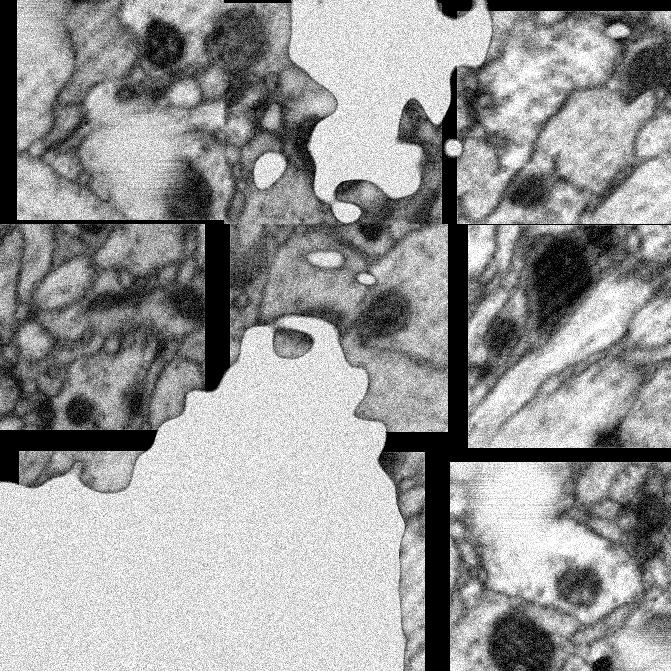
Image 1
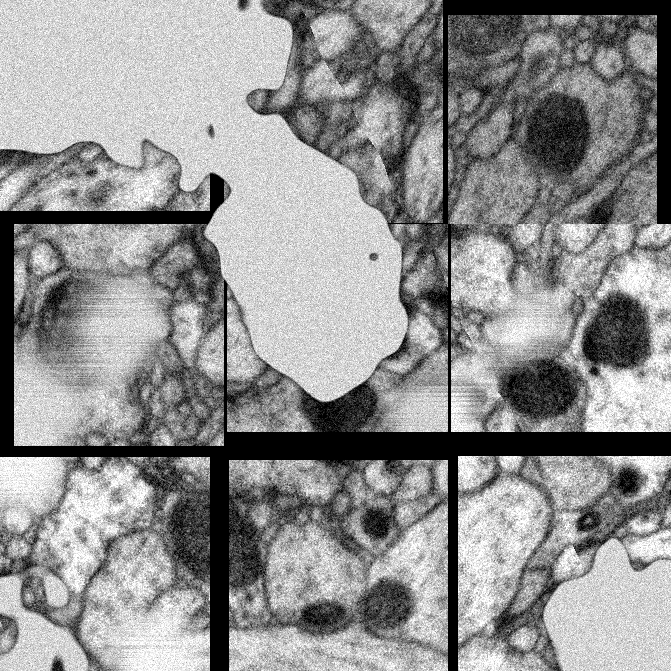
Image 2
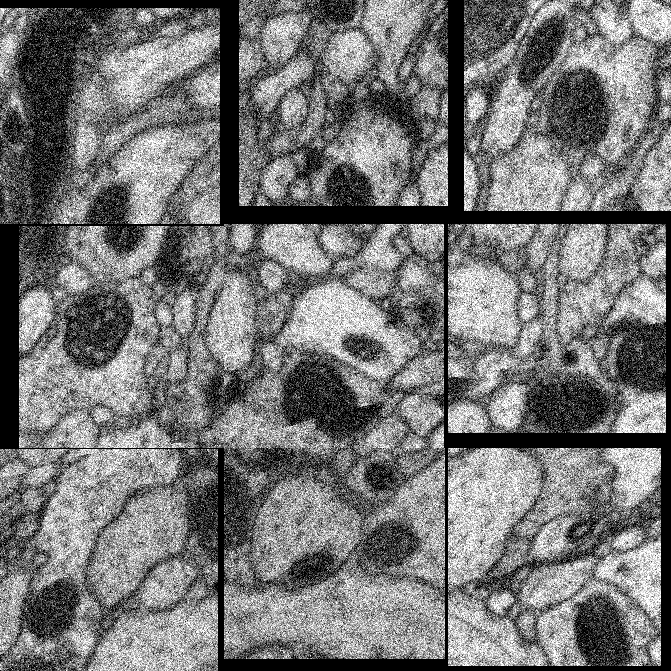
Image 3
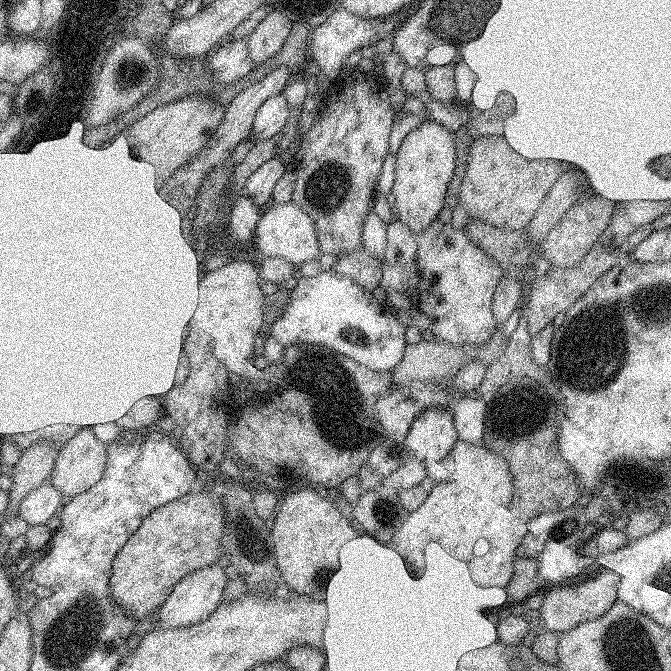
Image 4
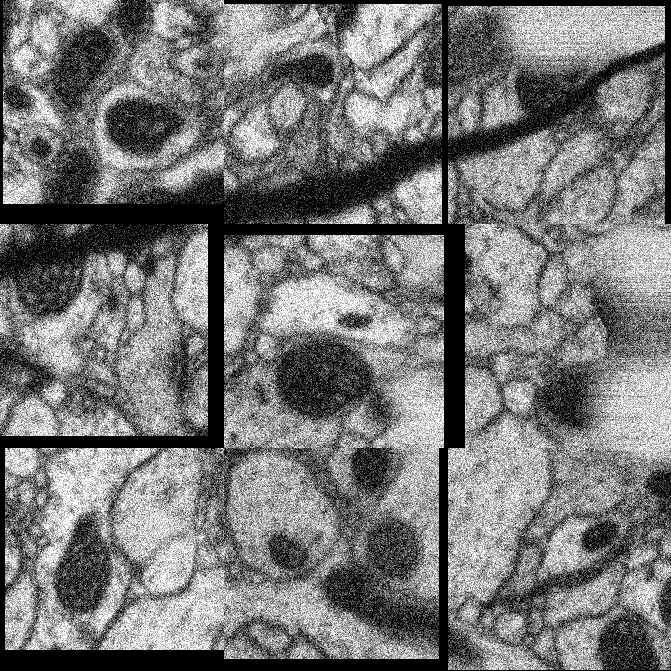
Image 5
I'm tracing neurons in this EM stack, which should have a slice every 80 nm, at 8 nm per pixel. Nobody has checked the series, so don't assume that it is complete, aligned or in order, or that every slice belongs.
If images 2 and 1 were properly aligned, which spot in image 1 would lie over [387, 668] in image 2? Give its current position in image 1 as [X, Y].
[383, 376]

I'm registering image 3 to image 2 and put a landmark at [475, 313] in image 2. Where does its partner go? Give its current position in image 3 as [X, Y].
[477, 344]

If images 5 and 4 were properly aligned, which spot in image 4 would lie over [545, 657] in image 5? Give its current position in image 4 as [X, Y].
[551, 656]

